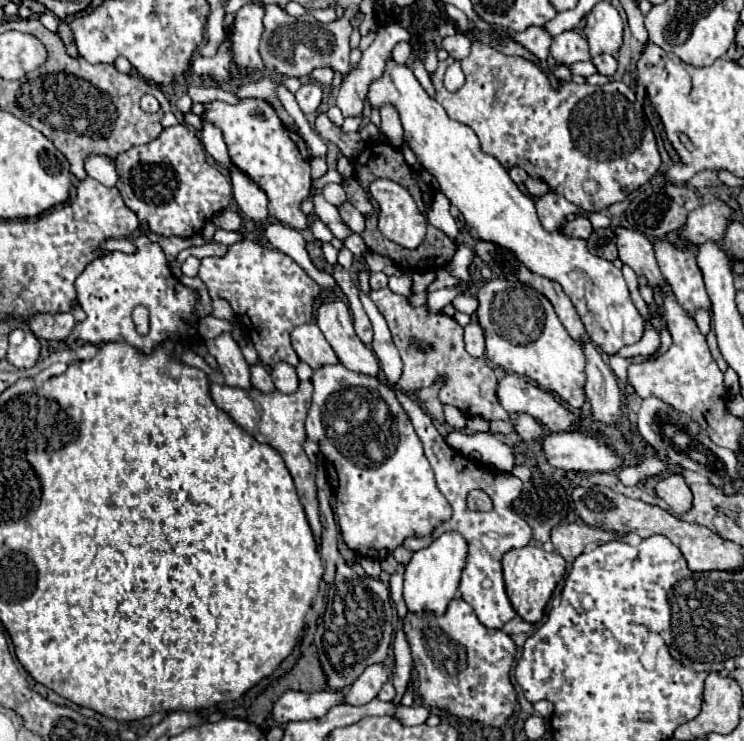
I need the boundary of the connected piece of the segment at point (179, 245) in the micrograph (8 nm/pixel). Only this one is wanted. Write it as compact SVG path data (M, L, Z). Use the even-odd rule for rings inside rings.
M149 234L149 240L161 246L161 250L163 250L163 254L165 254L165 260L167 260L169 264L177 258L177 254L179 254L181 250L185 250L185 248L189 248L189 246L193 246L193 244L195 244L195 246L201 246L201 244L205 242L205 240L201 238L201 234L199 234L199 236L193 236L193 238L171 238L171 240L163 240L161 236Z

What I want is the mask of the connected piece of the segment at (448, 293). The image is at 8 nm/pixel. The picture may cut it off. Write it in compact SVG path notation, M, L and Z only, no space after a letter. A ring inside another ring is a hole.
M458 286L454 289L443 288L443 290L435 290L427 294L427 306L429 312L441 312L443 306L447 306L455 296L464 293L469 287Z

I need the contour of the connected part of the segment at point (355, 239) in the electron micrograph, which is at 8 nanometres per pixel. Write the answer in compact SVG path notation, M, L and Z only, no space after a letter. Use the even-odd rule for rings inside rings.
M351 234L349 238L345 238L345 240L343 240L343 246L349 248L349 250L353 252L353 256L363 256L363 254L367 252L367 246L365 246L363 238L357 236L357 234Z

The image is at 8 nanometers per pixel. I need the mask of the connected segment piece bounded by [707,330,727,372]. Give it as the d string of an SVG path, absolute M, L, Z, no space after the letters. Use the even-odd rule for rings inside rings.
M713 330L707 334L707 344L709 344L709 350L711 350L711 356L713 356L713 360L715 360L715 362L719 364L719 368L725 372L725 370L727 370L727 364L725 364L725 360L723 360L723 356L721 356L721 352L719 352L719 346L717 346L715 332L713 332Z

